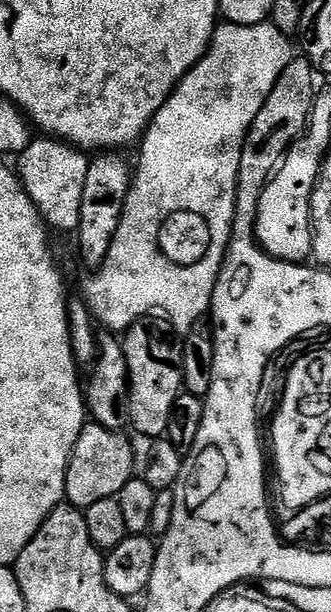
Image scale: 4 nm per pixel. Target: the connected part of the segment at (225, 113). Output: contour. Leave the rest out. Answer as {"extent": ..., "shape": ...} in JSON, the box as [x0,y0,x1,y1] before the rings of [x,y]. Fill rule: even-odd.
{"extent":[82,23,294,335],"shape":[[[261,23],[259,25],[217,24],[216,32],[212,34],[212,41],[208,44],[204,57],[179,81],[175,91],[166,99],[163,107],[153,115],[152,122],[144,130],[144,136],[138,145],[140,162],[135,162],[134,165],[132,187],[128,190],[128,200],[125,201],[120,214],[118,229],[115,235],[112,236],[108,254],[93,272],[96,274],[89,279],[88,286],[85,287],[84,294],[82,294],[83,300],[88,306],[88,312],[92,314],[99,324],[101,321],[108,328],[105,330],[111,331],[116,335],[123,334],[134,322],[153,313],[167,318],[173,330],[187,331],[203,318],[200,317],[203,313],[205,316],[211,310],[216,280],[220,275],[224,254],[228,252],[228,241],[232,238],[232,224],[236,218],[236,180],[240,174],[240,160],[244,150],[244,140],[248,137],[248,132],[258,115],[258,111],[262,111],[270,91],[274,91],[274,83],[280,78],[282,71],[286,71],[286,67],[294,58],[292,44],[293,42],[289,37],[279,33],[270,23]]]}

